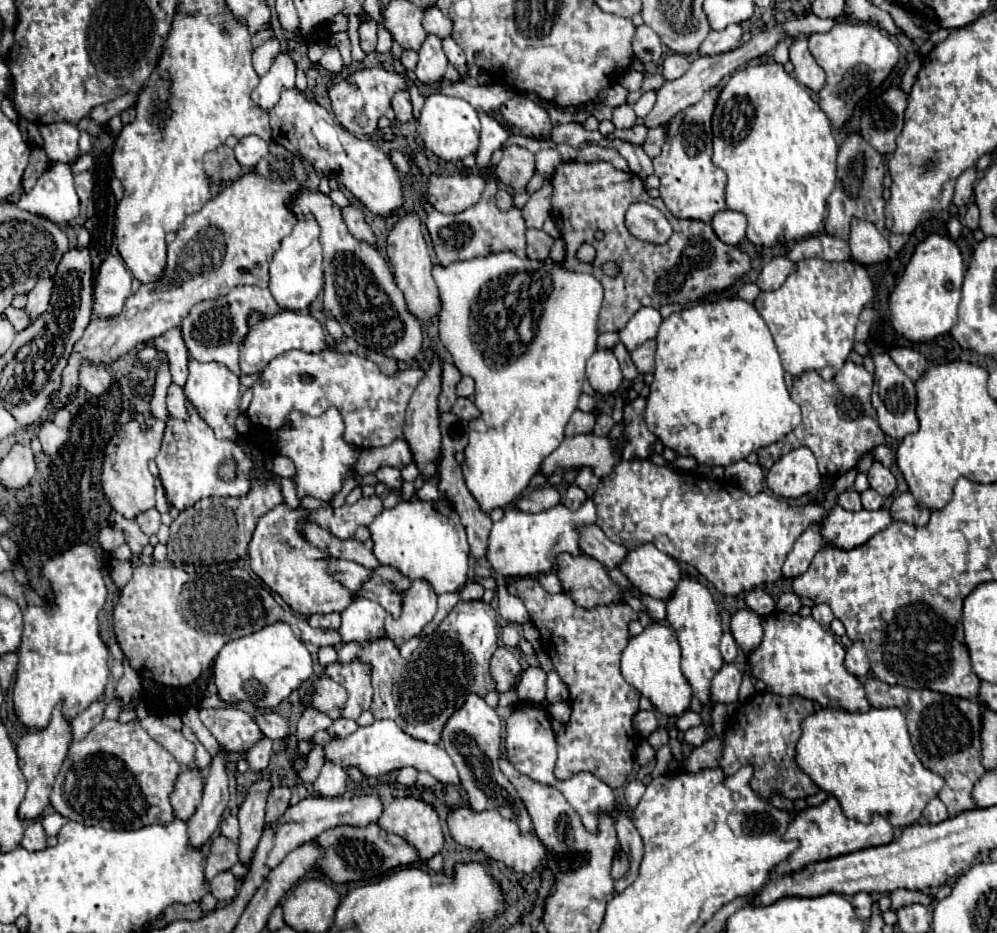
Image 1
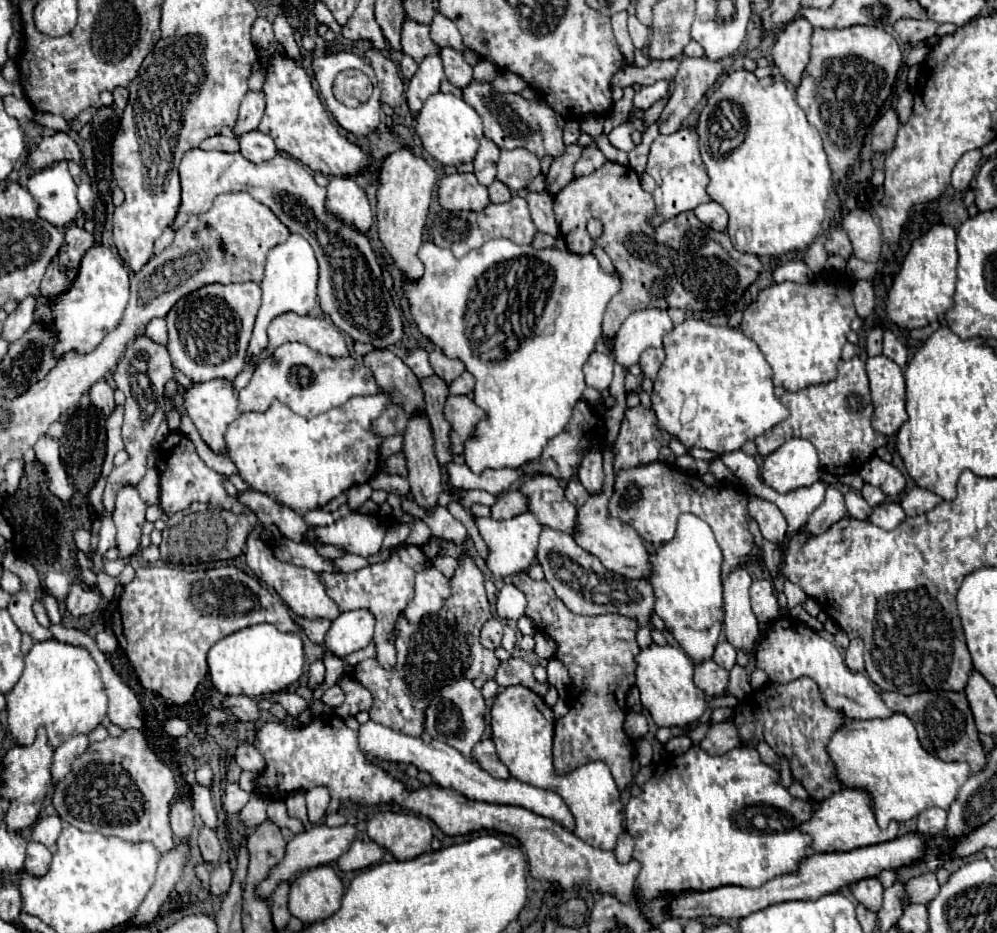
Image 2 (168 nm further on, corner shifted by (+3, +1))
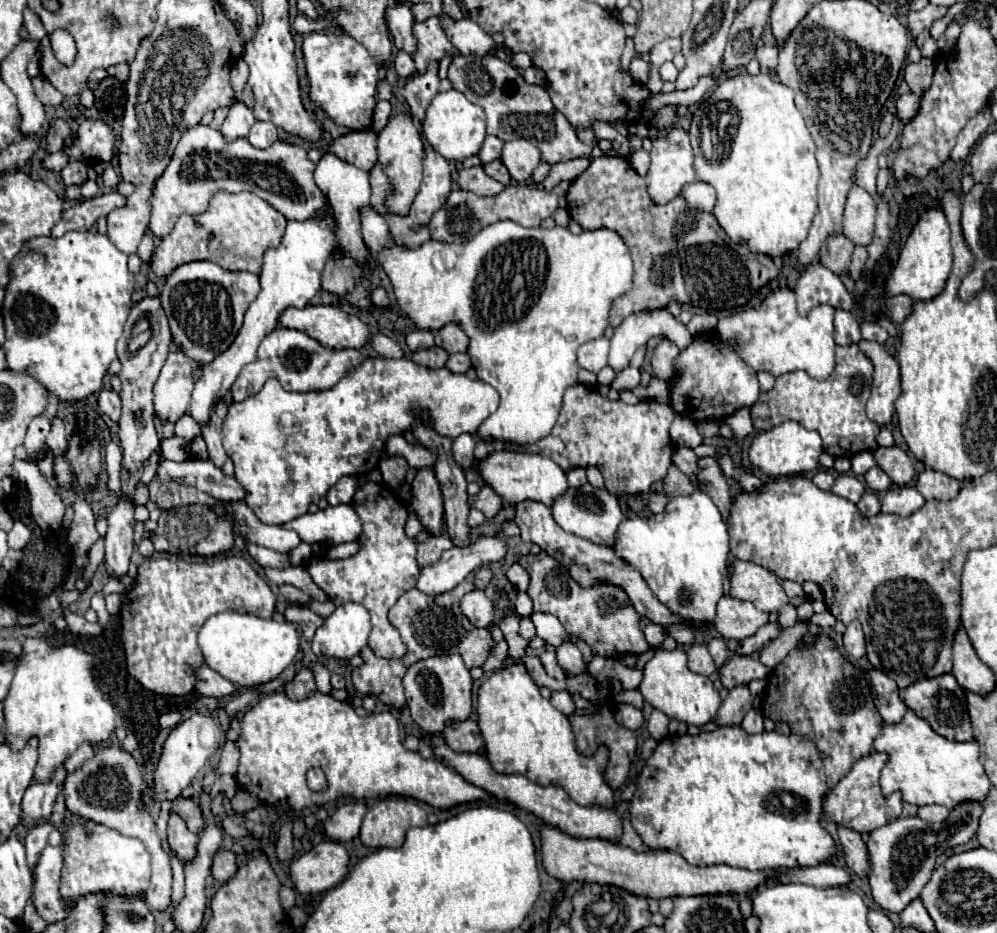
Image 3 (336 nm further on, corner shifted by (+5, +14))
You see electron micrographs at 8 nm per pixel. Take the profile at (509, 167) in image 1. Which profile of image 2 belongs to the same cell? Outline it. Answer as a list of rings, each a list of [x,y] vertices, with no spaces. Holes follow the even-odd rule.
[[[514,148],[502,150],[498,160],[498,180],[504,182],[510,190],[524,190],[540,174],[540,158],[528,150]]]

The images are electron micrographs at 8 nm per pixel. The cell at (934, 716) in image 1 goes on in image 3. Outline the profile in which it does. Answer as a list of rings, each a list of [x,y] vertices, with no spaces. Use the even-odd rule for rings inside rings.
[[[946,673],[934,679],[922,679],[910,685],[908,689],[900,689],[900,699],[916,711],[918,717],[928,721],[928,725],[942,737],[950,741],[972,741],[972,727],[970,727],[970,717],[968,717],[968,703],[966,703],[966,693],[958,685],[956,677]]]

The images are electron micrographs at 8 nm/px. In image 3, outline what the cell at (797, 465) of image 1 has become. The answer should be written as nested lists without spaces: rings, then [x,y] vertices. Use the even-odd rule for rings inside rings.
[[[786,421],[778,427],[772,427],[770,431],[760,433],[752,445],[750,445],[750,461],[754,467],[758,467],[768,477],[794,477],[808,471],[814,471],[818,467],[818,457],[822,453],[822,439],[816,431],[804,429],[796,421]]]

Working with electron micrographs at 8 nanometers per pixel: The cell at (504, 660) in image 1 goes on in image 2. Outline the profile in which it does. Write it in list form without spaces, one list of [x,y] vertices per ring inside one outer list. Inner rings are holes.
[[[490,618],[484,622],[482,630],[480,630],[480,642],[482,646],[494,650],[496,646],[500,646],[500,640],[502,640],[502,624],[498,618]]]

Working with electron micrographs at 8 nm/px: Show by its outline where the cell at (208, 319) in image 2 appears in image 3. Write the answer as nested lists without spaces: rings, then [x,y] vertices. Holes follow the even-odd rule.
[[[192,261],[178,267],[166,279],[166,285],[160,293],[160,303],[170,321],[174,343],[198,365],[208,365],[232,345],[242,327],[244,313],[256,299],[258,291],[258,275],[248,271],[224,271],[212,261]]]

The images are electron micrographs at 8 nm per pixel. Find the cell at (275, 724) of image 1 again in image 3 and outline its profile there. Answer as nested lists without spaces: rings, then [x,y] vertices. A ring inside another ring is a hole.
[[[202,665],[198,669],[198,675],[196,675],[196,691],[206,695],[206,697],[222,699],[222,697],[234,695],[236,685],[232,681],[224,679],[222,675],[218,675],[216,671],[212,671],[208,665]]]

